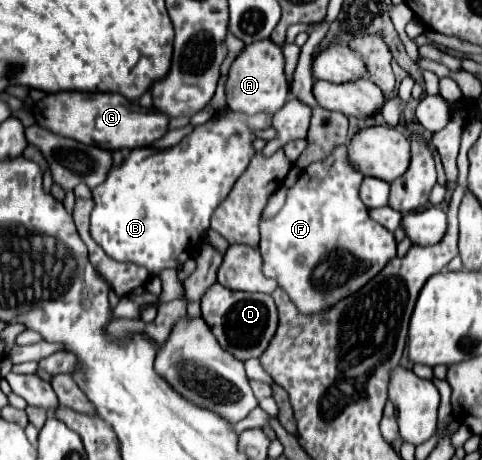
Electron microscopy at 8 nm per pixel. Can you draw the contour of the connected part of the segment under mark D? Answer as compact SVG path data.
M213 284L201 298L201 314L215 334L217 342L239 360L259 358L263 348L271 342L277 328L277 308L269 294L259 292L237 292L221 284Z

